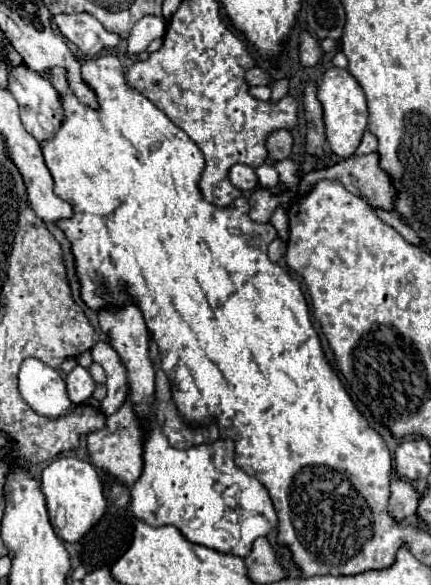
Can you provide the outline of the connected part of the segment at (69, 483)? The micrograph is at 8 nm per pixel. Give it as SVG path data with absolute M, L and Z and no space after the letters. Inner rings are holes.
M59 457L49 463L41 473L41 489L47 499L49 519L59 539L67 543L79 541L105 513L105 497L103 485L95 471L95 467L87 461L75 457Z

